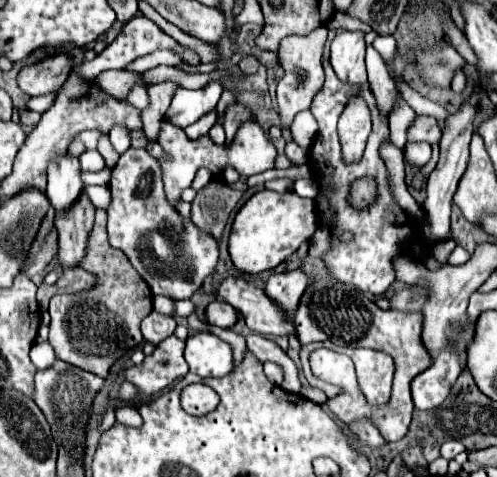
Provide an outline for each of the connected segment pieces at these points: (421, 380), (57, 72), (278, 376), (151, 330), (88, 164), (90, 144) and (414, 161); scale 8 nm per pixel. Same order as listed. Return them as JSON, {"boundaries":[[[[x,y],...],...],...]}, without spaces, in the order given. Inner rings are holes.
{"boundaries":[[[[448,341],[448,347],[434,359],[434,363],[414,377],[412,381],[412,399],[416,409],[436,409],[448,397],[450,387],[462,373],[458,359],[456,343]]],[[[62,51],[48,55],[36,61],[34,65],[22,67],[22,71],[18,73],[18,87],[30,97],[54,93],[68,79],[68,73],[72,69],[72,59],[74,57],[70,53]]],[[[264,363],[264,373],[270,381],[274,381],[274,385],[282,385],[282,369],[274,363]]],[[[154,311],[142,321],[144,341],[152,343],[152,345],[158,345],[162,339],[172,335],[174,329],[176,329],[174,317],[166,317],[166,315],[160,315],[160,313],[154,313]]],[[[84,151],[80,155],[80,163],[82,163],[82,171],[96,173],[96,171],[104,169],[104,159],[102,159],[102,155],[98,151]]],[[[94,129],[94,131],[84,131],[84,133],[76,135],[75,139],[81,140],[87,149],[96,150],[98,145],[98,140],[101,135],[102,131]]],[[[420,141],[420,143],[408,143],[406,145],[406,163],[410,167],[422,167],[430,159],[430,143]]]]}

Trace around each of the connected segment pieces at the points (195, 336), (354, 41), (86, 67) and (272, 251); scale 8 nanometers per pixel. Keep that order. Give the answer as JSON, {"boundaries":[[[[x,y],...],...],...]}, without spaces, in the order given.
{"boundaries":[[[[210,331],[192,333],[184,351],[190,373],[200,377],[224,377],[234,369],[232,347]]],[[[338,31],[332,41],[330,63],[342,81],[366,83],[364,65],[364,33],[362,31]]],[[[146,16],[134,17],[132,21],[128,21],[128,23],[124,25],[124,29],[120,31],[120,35],[118,35],[96,59],[84,61],[84,63],[78,67],[78,71],[82,73],[82,77],[84,77],[86,81],[92,81],[92,79],[98,77],[102,71],[108,71],[108,69],[118,69],[118,71],[128,69],[128,65],[130,65],[132,61],[136,61],[138,57],[144,57],[144,55],[154,53],[154,51],[158,51],[158,49],[172,49],[176,55],[180,55],[180,59],[182,59],[184,63],[194,65],[194,67],[202,63],[200,57],[198,57],[198,53],[194,53],[192,49],[180,45],[176,39],[168,37],[164,31],[160,31],[160,29],[156,27],[156,23],[152,23],[150,19],[144,17]]],[[[262,189],[254,193],[234,217],[232,231],[230,231],[230,245],[228,245],[230,259],[236,265],[236,269],[244,273],[262,273],[266,269],[274,269],[284,259],[288,259],[306,239],[314,235],[314,231],[316,231],[316,201],[314,199],[304,199],[296,195],[294,191],[276,193],[276,191]]]]}

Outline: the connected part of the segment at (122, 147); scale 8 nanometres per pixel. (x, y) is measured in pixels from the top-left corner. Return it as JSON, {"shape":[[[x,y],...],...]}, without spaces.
{"shape":[[[122,125],[112,127],[112,131],[108,133],[108,137],[110,137],[110,141],[112,141],[112,145],[114,145],[114,149],[118,153],[124,153],[130,147],[130,135],[128,133],[130,131],[126,127],[122,127]]]}

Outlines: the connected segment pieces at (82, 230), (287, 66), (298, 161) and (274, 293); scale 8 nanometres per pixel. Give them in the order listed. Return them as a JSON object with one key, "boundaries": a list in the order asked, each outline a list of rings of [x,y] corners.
{"boundaries":[[[[80,193],[78,201],[56,215],[56,229],[60,235],[58,241],[58,257],[64,269],[76,267],[78,261],[86,253],[86,237],[94,223],[94,205],[86,193]]],[[[326,25],[310,31],[308,35],[290,35],[284,37],[278,49],[278,59],[284,69],[284,77],[278,83],[278,115],[280,115],[280,125],[290,127],[296,113],[304,111],[310,107],[314,95],[322,89],[324,85],[324,67],[322,67],[322,51],[326,43]]],[[[290,141],[286,145],[286,157],[292,161],[292,165],[304,165],[306,163],[306,149],[302,149],[294,141]]],[[[292,269],[284,273],[274,273],[266,281],[266,293],[268,297],[274,297],[278,305],[284,305],[290,315],[294,313],[294,307],[298,307],[298,301],[308,285],[308,277],[302,269]]]]}

